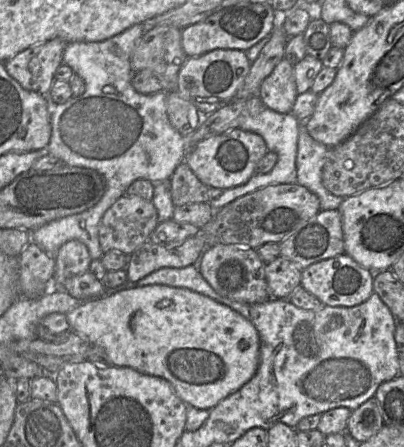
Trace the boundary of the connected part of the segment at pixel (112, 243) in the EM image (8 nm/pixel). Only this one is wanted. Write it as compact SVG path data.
M121 196L102 216L98 239L103 253L117 251L127 256L149 239L158 224L157 210L151 201L140 197Z

